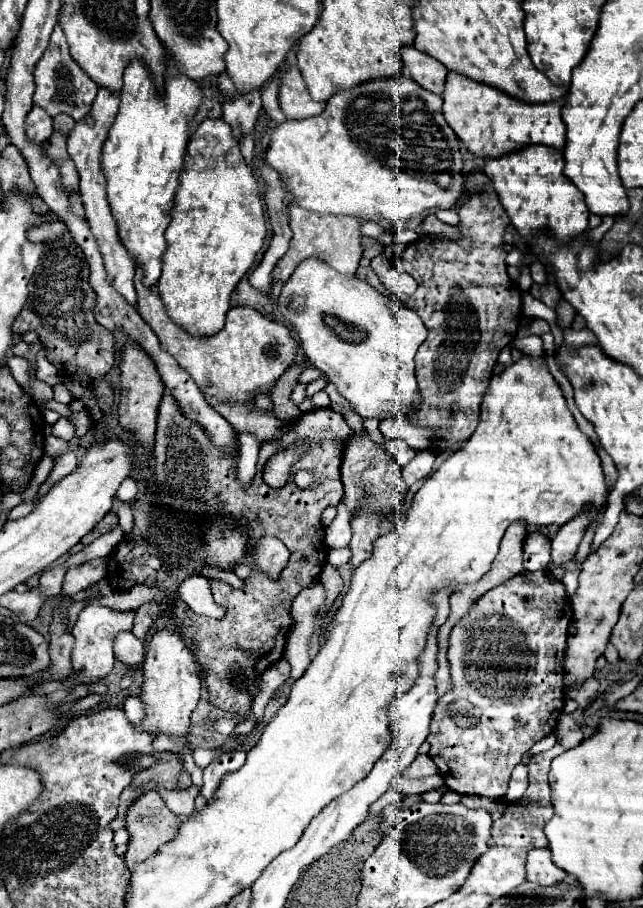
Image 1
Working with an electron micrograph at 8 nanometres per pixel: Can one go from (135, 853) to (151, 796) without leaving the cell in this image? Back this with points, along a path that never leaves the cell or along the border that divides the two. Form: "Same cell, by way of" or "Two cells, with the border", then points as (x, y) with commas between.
Same cell, by way of (134, 826)

